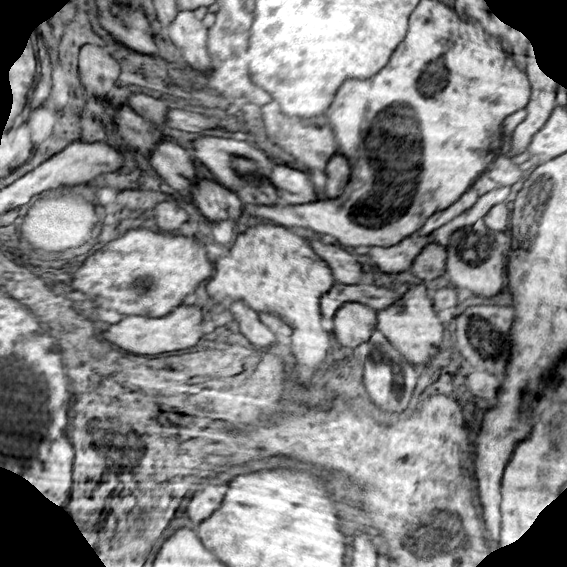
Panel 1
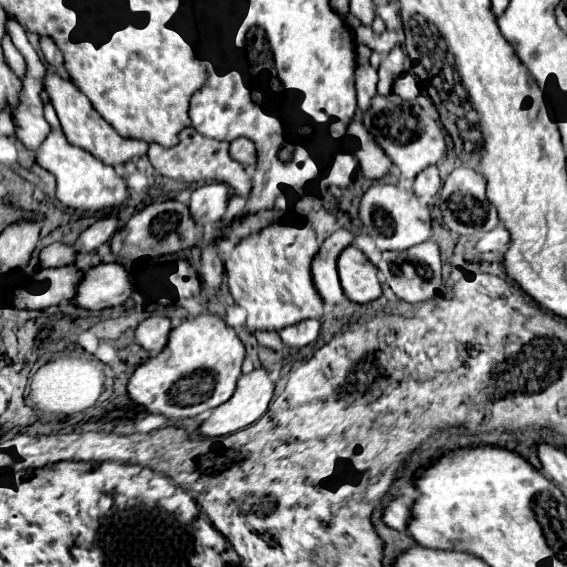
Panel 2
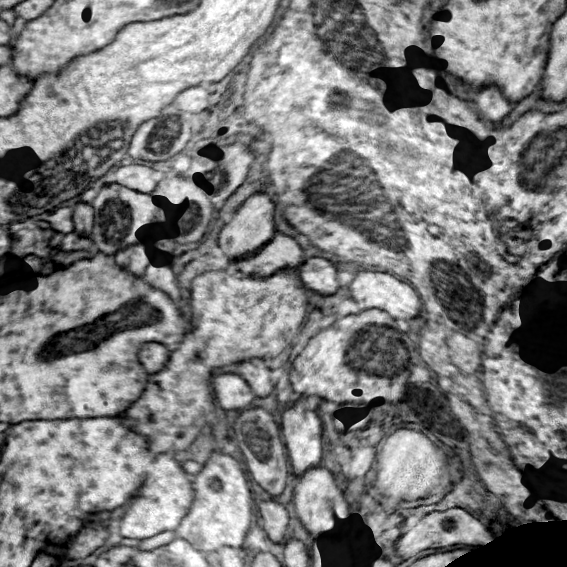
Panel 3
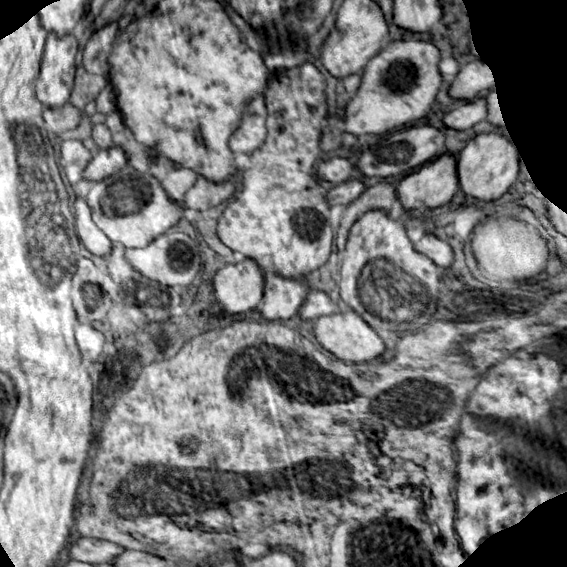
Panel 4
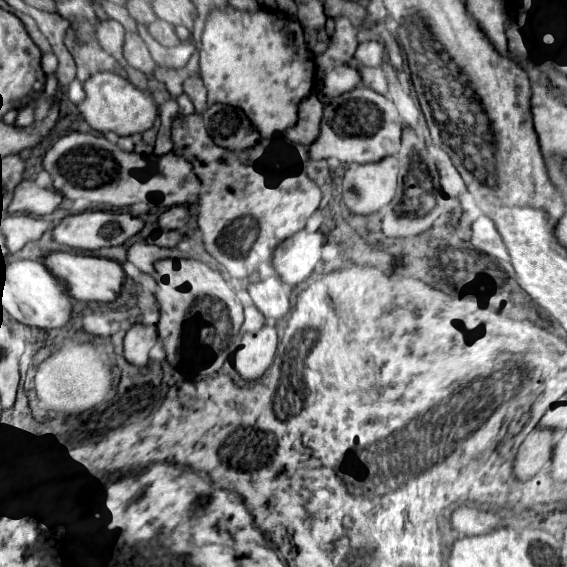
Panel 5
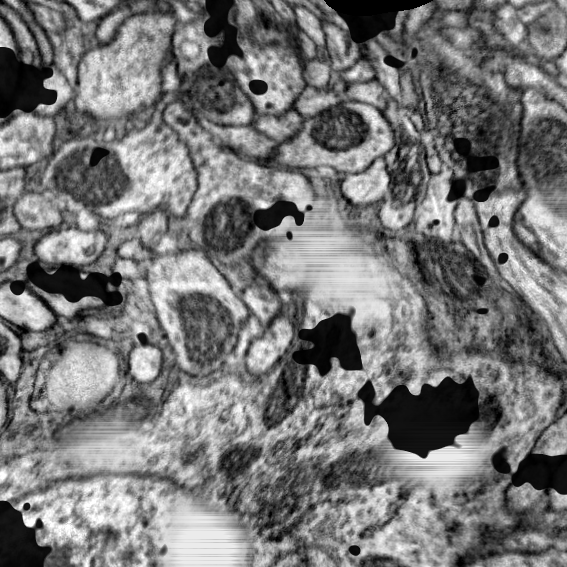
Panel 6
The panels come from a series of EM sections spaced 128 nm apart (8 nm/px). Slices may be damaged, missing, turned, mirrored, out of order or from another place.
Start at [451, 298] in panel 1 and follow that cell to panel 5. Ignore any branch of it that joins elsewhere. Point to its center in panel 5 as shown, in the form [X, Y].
[408, 111]

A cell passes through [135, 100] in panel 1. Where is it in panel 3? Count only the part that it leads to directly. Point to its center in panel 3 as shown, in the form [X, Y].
[297, 556]

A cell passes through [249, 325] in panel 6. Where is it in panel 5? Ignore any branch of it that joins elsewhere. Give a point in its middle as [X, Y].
[253, 321]

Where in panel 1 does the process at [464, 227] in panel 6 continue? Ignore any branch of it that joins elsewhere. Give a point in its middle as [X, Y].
[480, 384]

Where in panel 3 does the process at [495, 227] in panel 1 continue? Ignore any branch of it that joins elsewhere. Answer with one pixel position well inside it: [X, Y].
[84, 219]

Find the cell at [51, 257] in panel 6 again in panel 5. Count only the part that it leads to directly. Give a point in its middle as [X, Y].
[91, 231]

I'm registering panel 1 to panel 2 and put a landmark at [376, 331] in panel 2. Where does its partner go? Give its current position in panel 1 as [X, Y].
[330, 374]

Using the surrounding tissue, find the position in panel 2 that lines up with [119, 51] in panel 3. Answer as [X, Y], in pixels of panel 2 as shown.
[556, 187]

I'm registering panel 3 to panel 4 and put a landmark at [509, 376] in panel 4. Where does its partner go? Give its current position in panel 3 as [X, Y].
[495, 381]

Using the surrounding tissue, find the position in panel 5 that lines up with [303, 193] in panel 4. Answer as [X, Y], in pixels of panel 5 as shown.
[225, 215]

